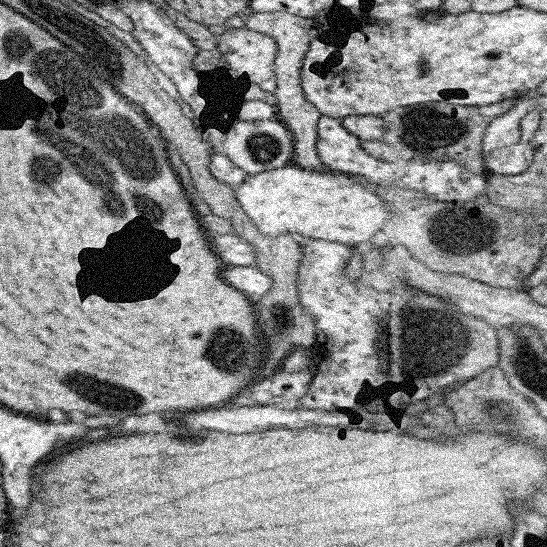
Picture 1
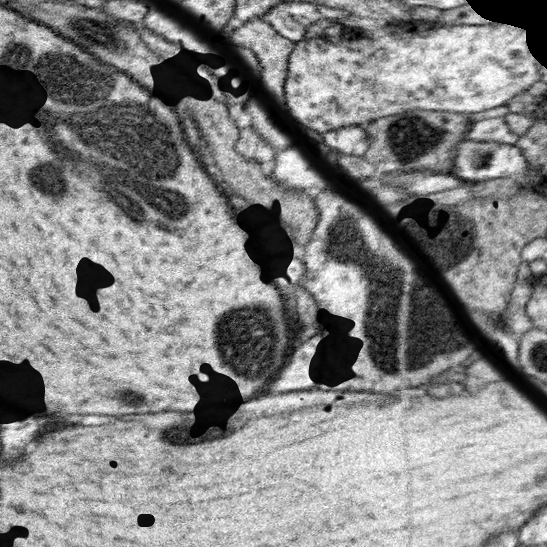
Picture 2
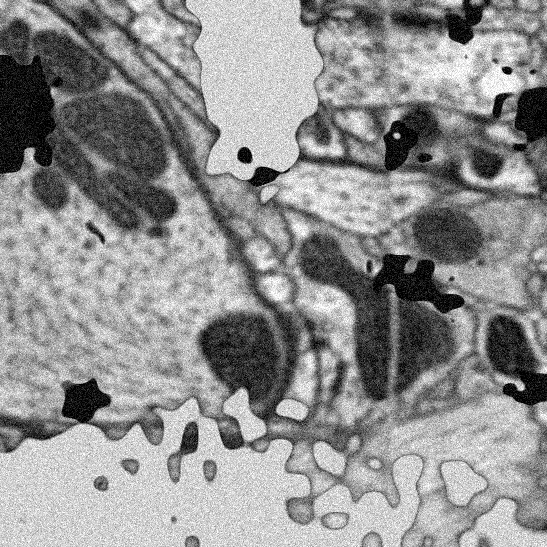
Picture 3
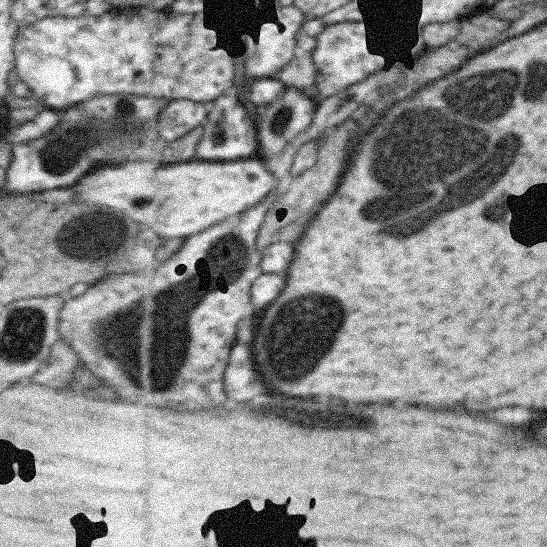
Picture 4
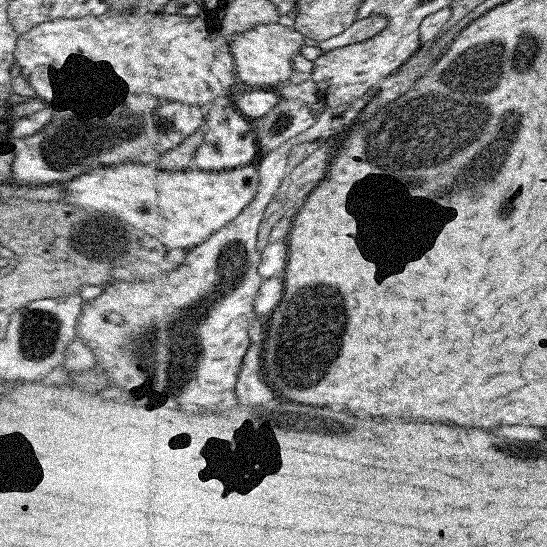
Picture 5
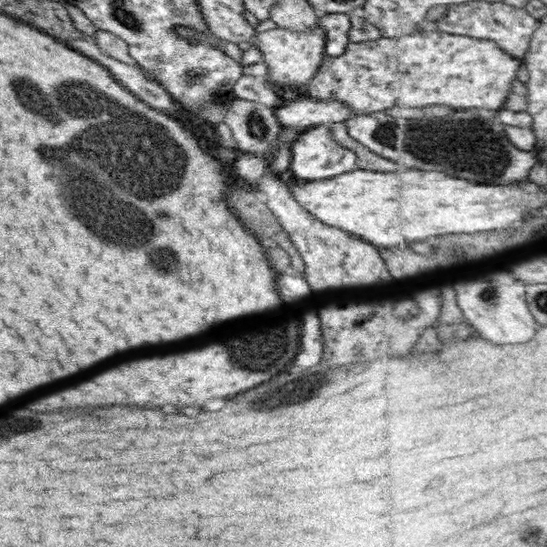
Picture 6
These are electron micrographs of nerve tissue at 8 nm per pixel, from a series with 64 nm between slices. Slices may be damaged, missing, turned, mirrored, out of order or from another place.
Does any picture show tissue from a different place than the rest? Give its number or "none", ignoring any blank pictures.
none

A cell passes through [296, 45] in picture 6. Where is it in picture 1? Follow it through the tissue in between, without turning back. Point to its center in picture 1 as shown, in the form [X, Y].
[251, 55]

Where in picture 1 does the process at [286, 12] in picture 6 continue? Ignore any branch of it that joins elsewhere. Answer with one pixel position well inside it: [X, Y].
[293, 34]

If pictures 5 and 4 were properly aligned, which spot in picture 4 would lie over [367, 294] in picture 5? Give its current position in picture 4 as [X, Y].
[367, 297]

